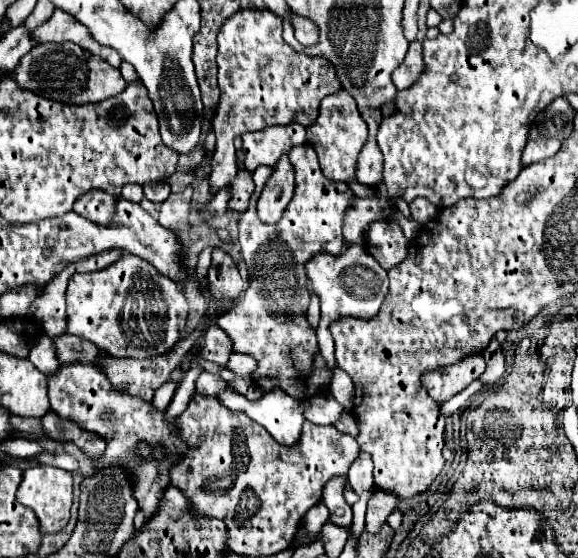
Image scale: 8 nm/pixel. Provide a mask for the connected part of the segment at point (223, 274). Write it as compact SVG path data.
M219 247L213 249L213 259L207 279L209 279L211 293L215 293L217 299L221 299L221 303L235 301L243 291L243 279L239 275L237 263L227 251Z

